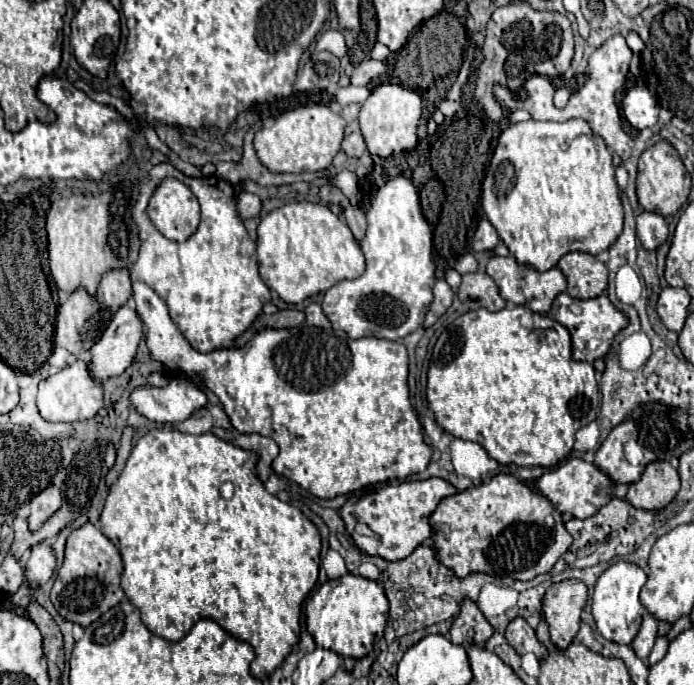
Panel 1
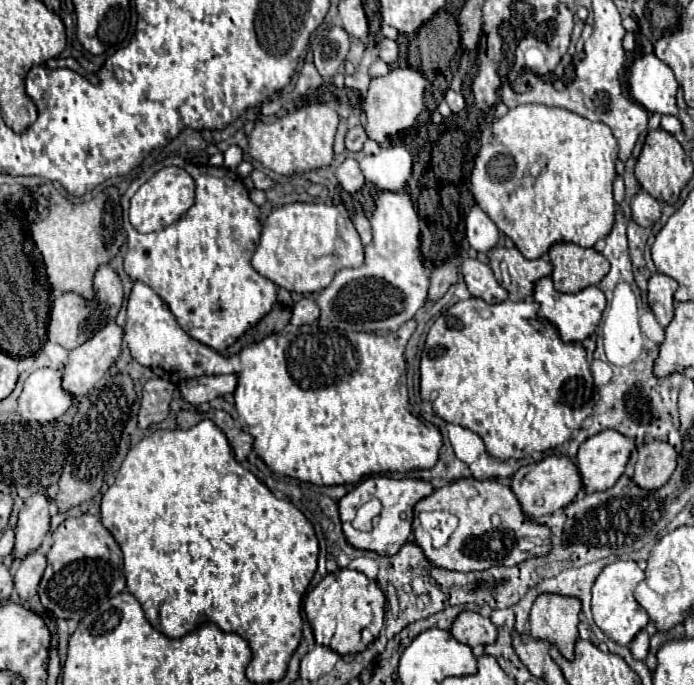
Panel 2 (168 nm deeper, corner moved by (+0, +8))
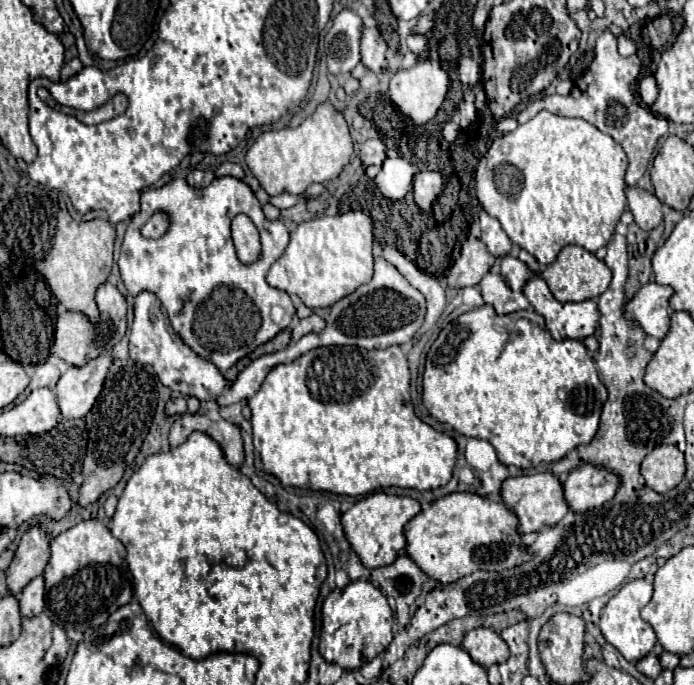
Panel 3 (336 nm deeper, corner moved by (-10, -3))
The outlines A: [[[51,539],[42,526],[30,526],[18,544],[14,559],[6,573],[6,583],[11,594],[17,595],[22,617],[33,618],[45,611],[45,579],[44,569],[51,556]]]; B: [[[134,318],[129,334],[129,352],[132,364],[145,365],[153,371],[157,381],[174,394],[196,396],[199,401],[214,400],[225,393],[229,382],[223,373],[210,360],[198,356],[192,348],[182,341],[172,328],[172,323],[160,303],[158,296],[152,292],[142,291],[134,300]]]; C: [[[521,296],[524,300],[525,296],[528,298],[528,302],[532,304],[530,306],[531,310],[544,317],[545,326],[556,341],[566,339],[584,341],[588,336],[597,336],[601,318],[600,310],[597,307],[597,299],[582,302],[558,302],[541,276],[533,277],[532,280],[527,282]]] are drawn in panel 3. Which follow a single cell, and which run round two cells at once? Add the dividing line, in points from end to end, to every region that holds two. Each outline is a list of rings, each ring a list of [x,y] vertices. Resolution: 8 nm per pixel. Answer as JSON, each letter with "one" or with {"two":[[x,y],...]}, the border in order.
{"A":{"two":[[42,575],[36,575],[16,594]]},"B":"one","C":"one"}

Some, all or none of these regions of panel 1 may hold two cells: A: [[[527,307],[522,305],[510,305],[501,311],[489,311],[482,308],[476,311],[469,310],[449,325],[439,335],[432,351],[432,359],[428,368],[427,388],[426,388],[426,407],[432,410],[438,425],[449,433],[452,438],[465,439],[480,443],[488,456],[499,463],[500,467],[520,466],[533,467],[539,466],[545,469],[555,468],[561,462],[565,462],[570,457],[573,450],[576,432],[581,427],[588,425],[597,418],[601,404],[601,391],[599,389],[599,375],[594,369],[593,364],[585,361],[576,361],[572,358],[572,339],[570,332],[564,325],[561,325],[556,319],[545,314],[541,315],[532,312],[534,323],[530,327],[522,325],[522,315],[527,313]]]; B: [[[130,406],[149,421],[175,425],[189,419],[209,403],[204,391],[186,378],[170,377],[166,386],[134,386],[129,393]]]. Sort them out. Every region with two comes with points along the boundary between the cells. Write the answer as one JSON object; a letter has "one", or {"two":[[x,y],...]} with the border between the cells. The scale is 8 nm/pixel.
{"A":"one","B":"one"}

